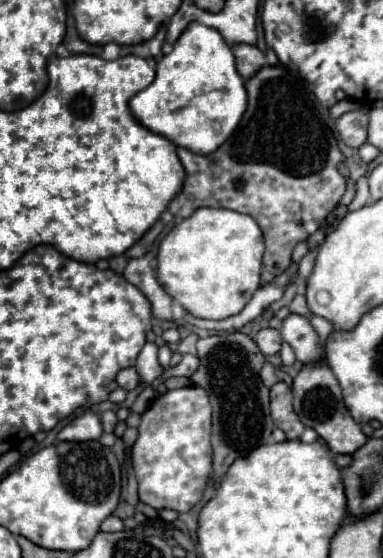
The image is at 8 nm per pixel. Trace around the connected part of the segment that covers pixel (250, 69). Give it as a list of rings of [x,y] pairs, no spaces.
[[[239,44],[233,48],[233,54],[235,54],[235,62],[237,62],[237,72],[241,74],[243,80],[249,80],[265,66],[265,56],[257,46]]]

